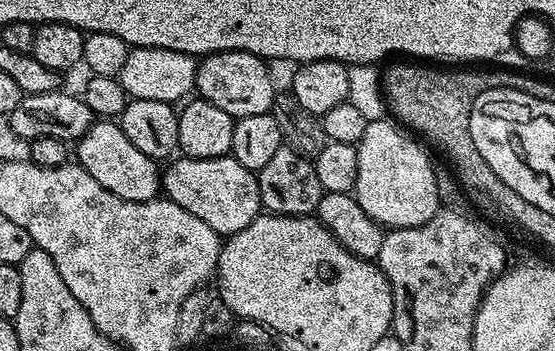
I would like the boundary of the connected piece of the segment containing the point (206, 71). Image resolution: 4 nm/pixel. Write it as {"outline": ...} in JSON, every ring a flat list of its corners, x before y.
{"outline":[[219,51,213,55,203,56,196,69,196,91,199,98,226,109,233,119,266,115,271,112,272,103,278,94,272,88,272,75,268,72,269,64,259,55,245,51]]}

